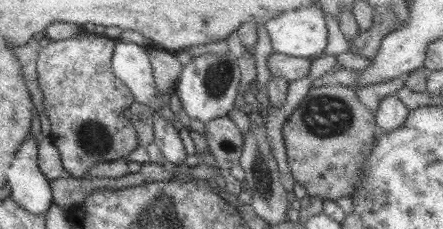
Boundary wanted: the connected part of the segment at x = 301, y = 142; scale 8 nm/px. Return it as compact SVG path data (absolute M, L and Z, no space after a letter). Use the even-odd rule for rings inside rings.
M327 82L324 86L311 86L307 95L299 101L299 105L293 109L293 113L287 117L287 121L281 127L285 156L293 180L303 186L309 197L315 196L334 201L339 197L351 196L353 187L361 183L361 163L365 163L365 157L371 151L377 132L374 112L369 111L358 100L353 88Z

